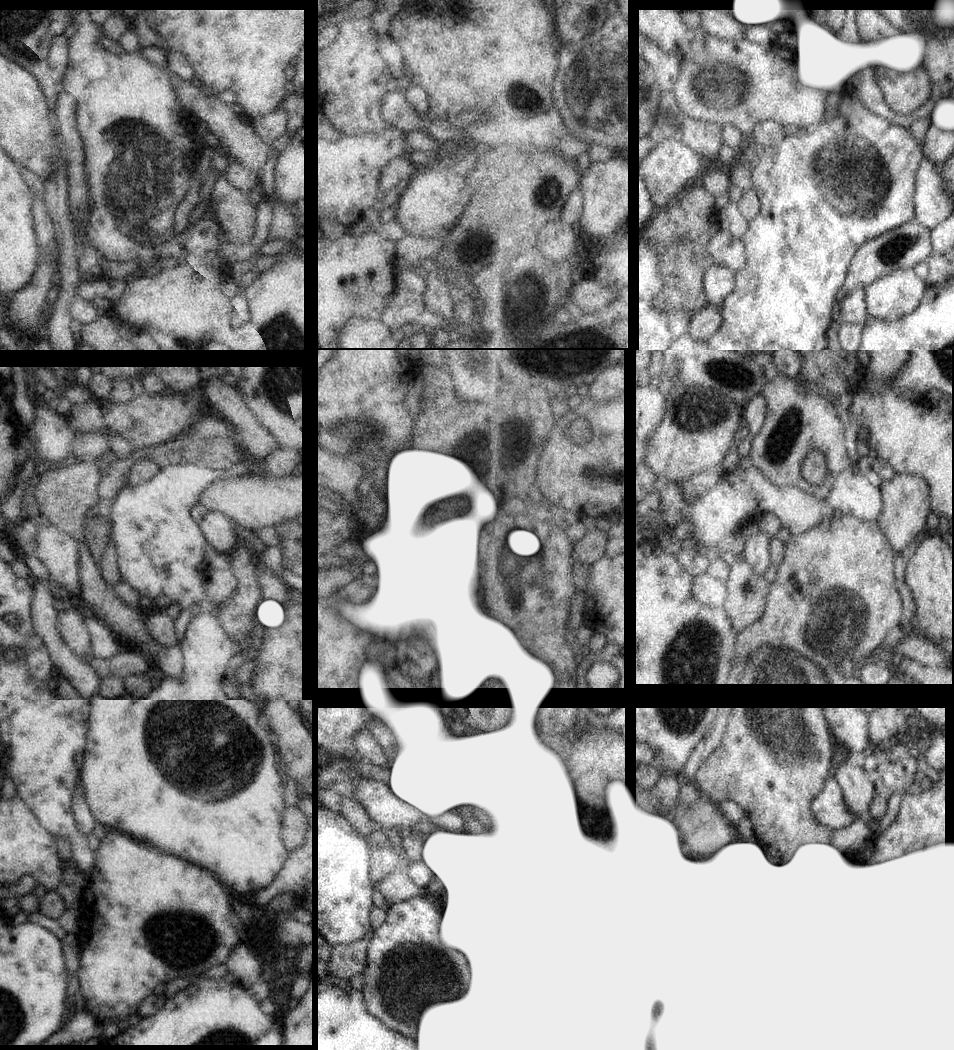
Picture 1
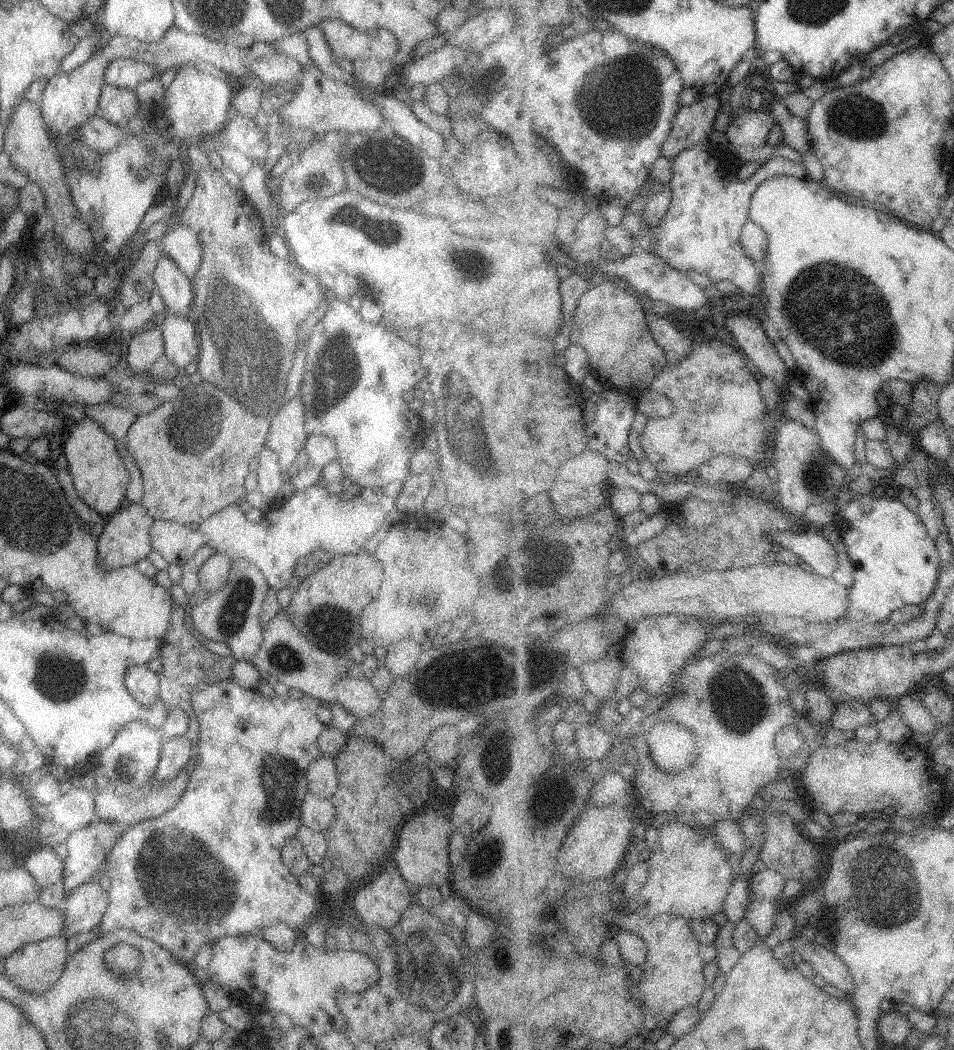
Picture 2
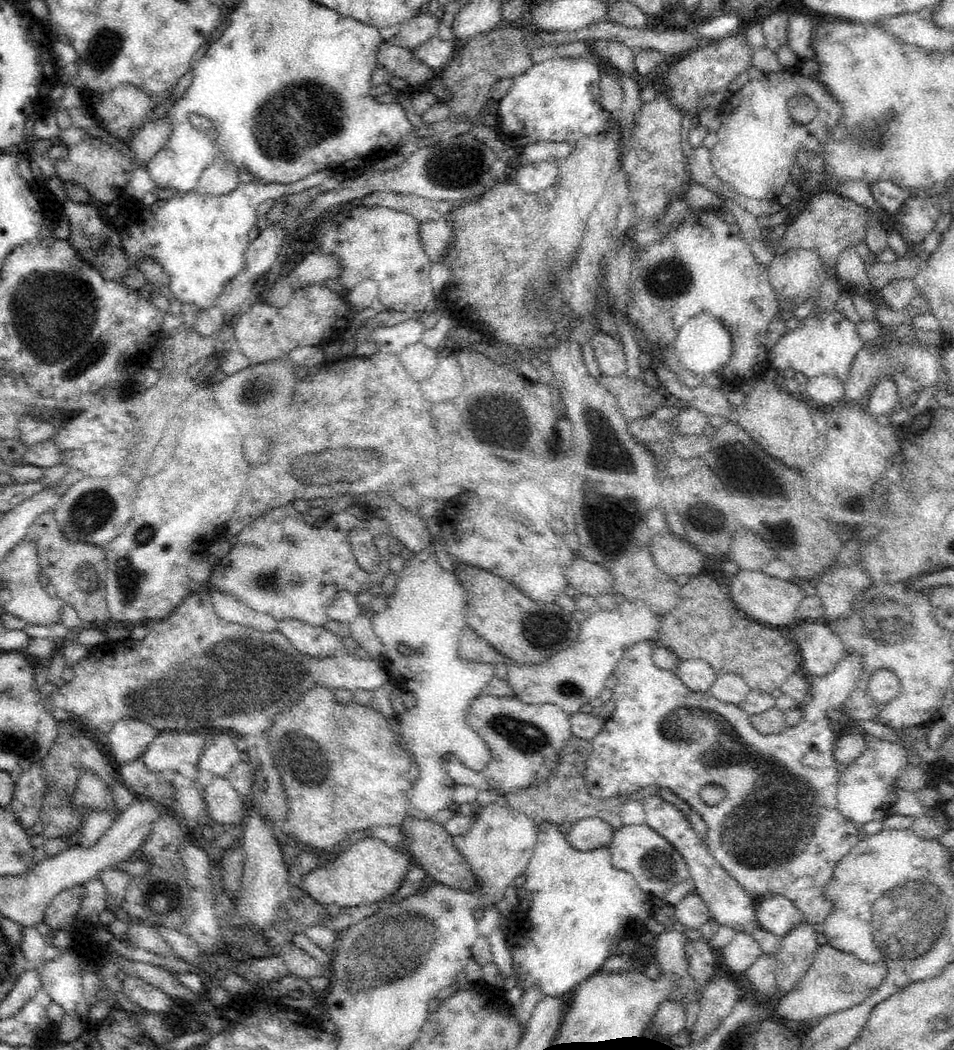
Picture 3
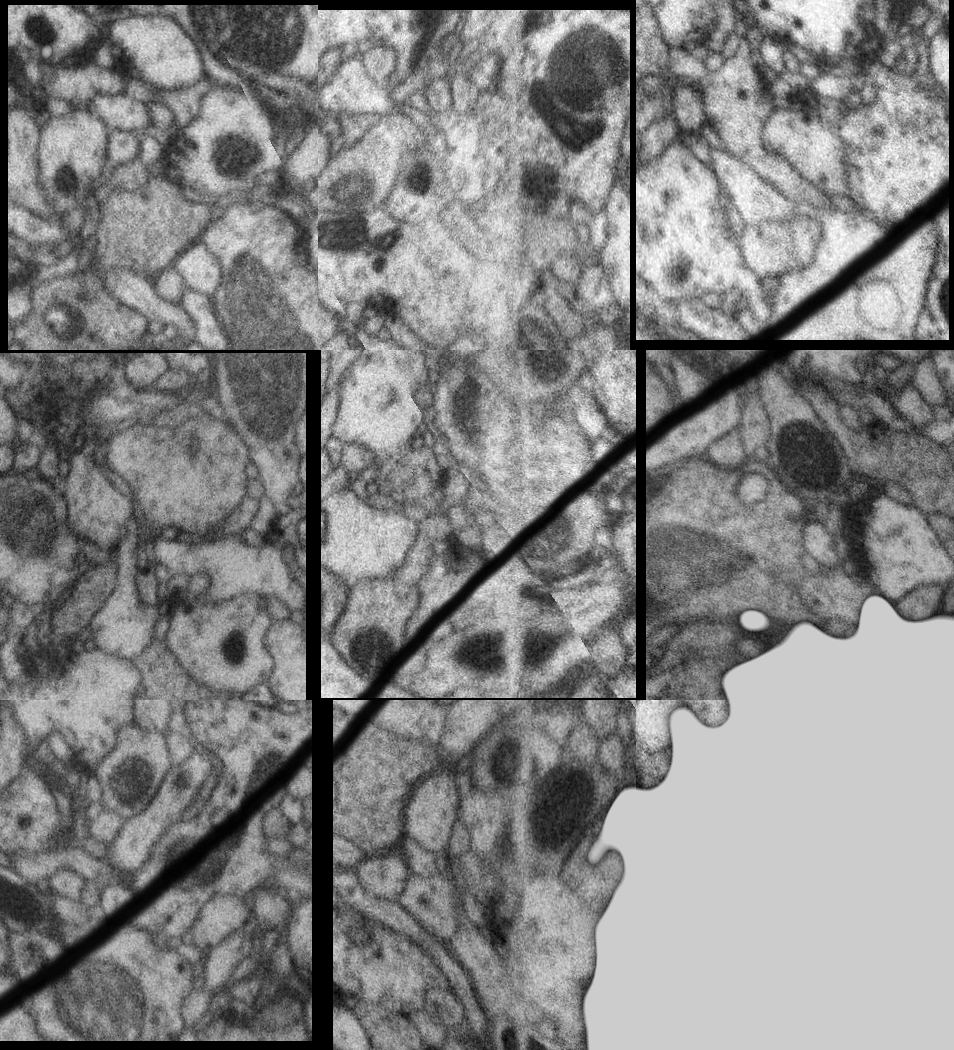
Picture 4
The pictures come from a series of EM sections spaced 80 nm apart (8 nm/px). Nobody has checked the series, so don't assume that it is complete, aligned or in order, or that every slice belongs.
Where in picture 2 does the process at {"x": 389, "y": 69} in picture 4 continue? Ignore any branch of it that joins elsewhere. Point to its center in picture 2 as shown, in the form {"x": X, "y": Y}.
{"x": 345, "y": 43}

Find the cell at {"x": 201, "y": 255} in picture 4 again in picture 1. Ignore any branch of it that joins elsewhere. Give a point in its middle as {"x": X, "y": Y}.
{"x": 829, "y": 806}

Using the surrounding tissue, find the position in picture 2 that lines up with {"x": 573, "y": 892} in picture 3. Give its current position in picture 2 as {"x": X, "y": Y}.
{"x": 88, "y": 683}

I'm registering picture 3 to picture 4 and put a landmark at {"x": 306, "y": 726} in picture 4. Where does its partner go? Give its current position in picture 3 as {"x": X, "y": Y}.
{"x": 633, "y": 691}

